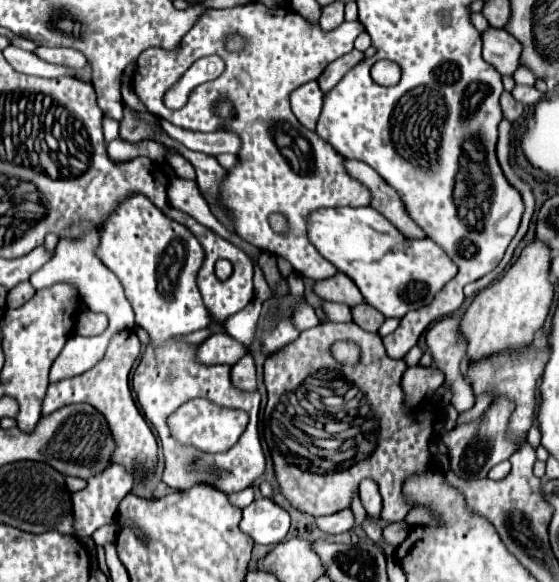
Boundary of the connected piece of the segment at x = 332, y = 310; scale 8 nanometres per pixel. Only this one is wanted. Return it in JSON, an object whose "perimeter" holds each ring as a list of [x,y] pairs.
{"perimeter":[[[322,301],[322,309],[326,315],[326,321],[340,321],[340,323],[348,323],[352,319],[350,307],[344,303],[332,303],[332,301]]]}

